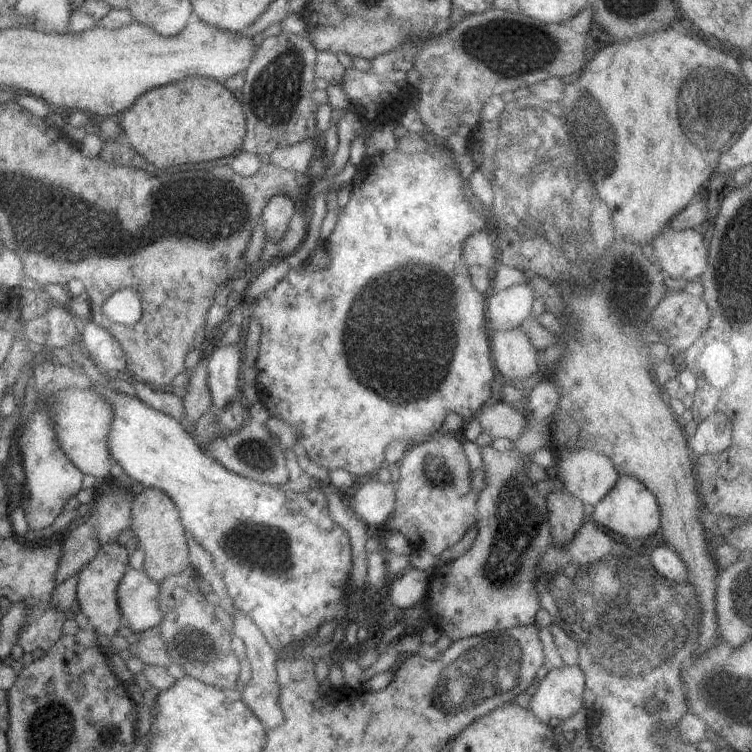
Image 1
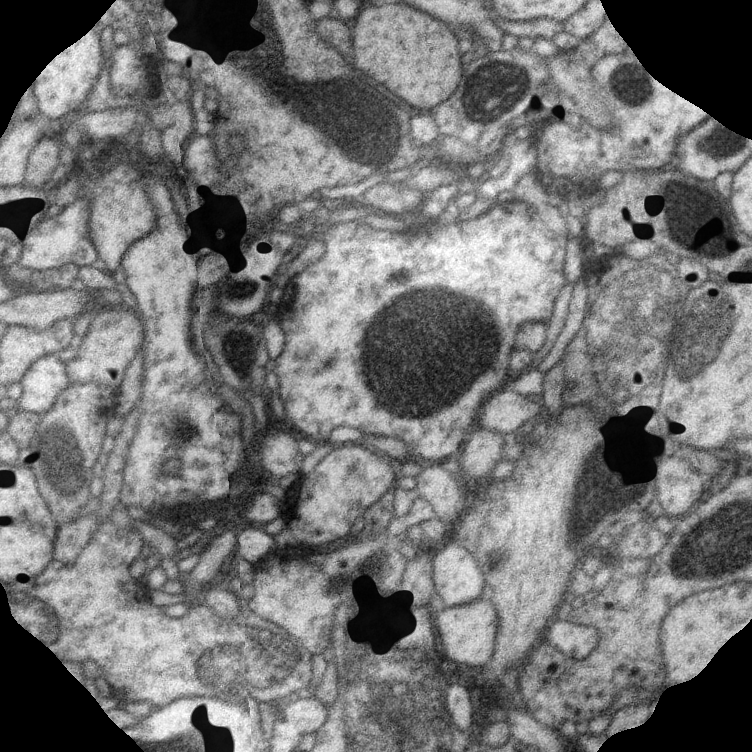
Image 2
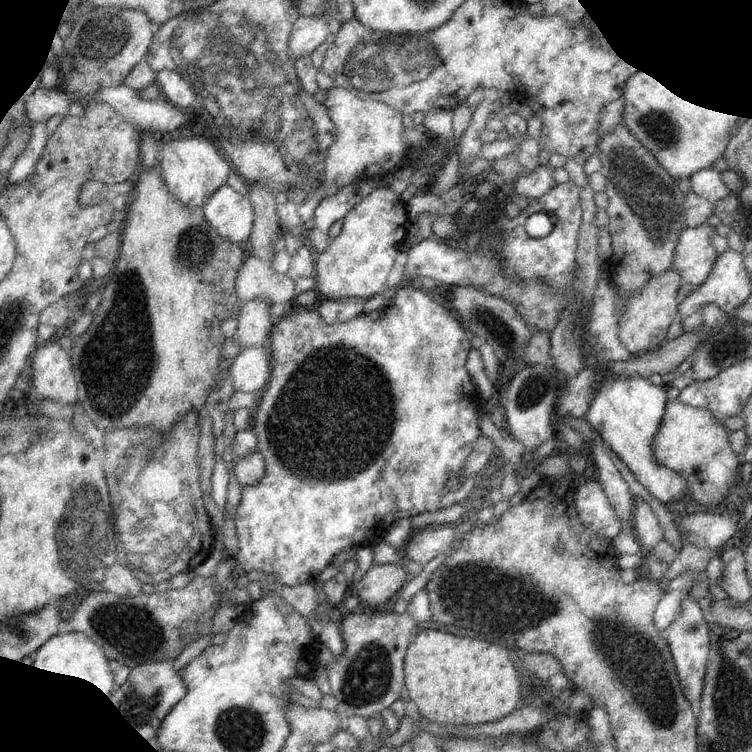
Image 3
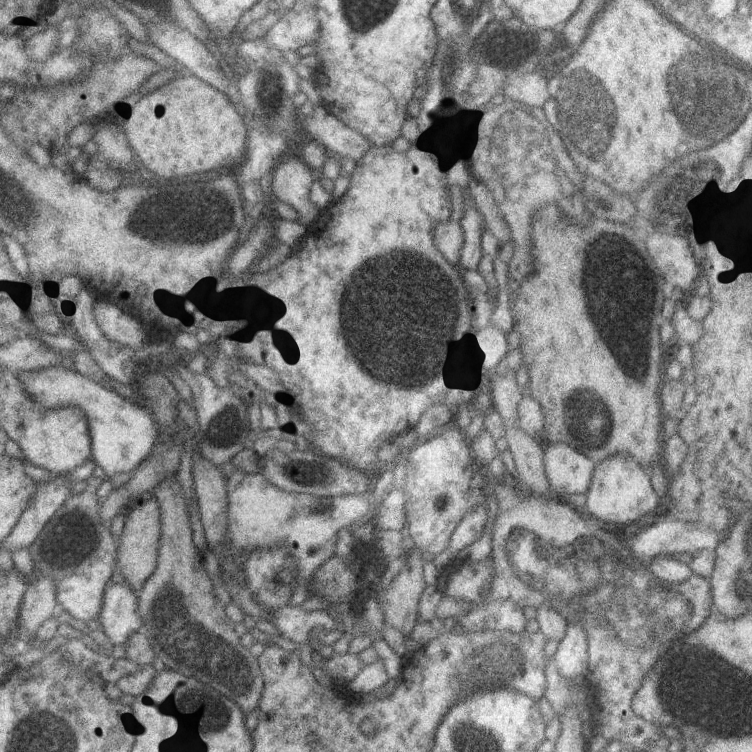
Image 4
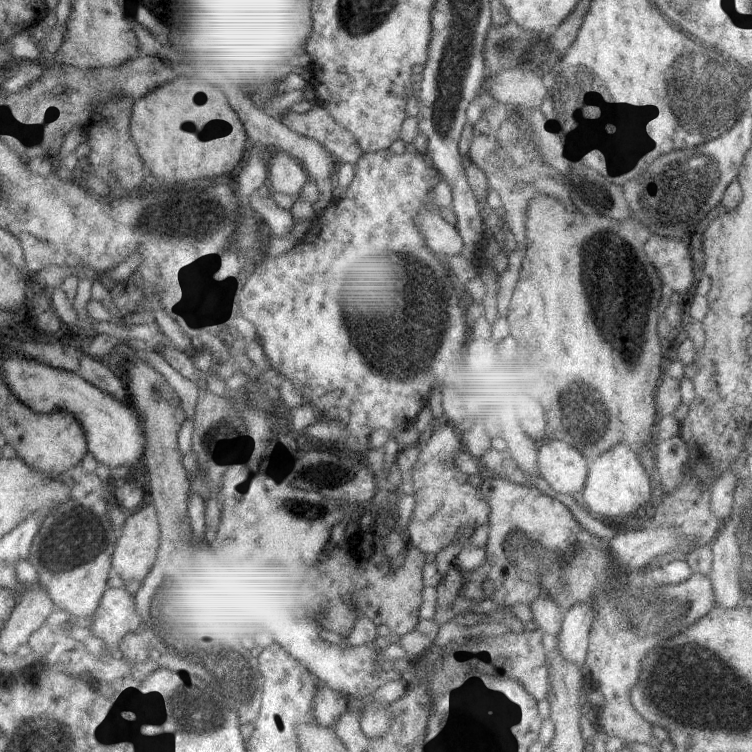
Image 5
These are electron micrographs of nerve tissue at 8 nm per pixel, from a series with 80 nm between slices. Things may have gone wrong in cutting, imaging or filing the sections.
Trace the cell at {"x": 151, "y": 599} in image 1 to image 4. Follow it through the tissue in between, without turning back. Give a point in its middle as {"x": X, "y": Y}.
{"x": 120, "y": 618}

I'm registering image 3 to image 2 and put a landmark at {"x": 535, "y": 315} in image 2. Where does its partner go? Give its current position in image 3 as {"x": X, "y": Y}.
{"x": 245, "y": 482}

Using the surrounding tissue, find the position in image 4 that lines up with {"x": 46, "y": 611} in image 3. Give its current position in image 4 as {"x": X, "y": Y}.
{"x": 593, "y": 34}

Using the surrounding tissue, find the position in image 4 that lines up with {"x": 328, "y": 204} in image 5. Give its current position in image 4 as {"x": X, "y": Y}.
{"x": 328, "y": 204}

